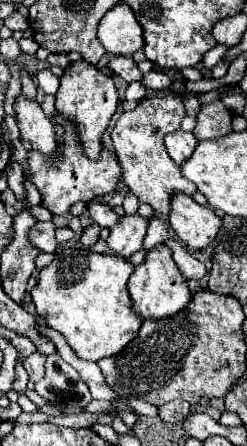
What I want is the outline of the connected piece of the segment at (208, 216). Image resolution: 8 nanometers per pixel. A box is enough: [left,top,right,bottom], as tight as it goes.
[169,192,221,250]

